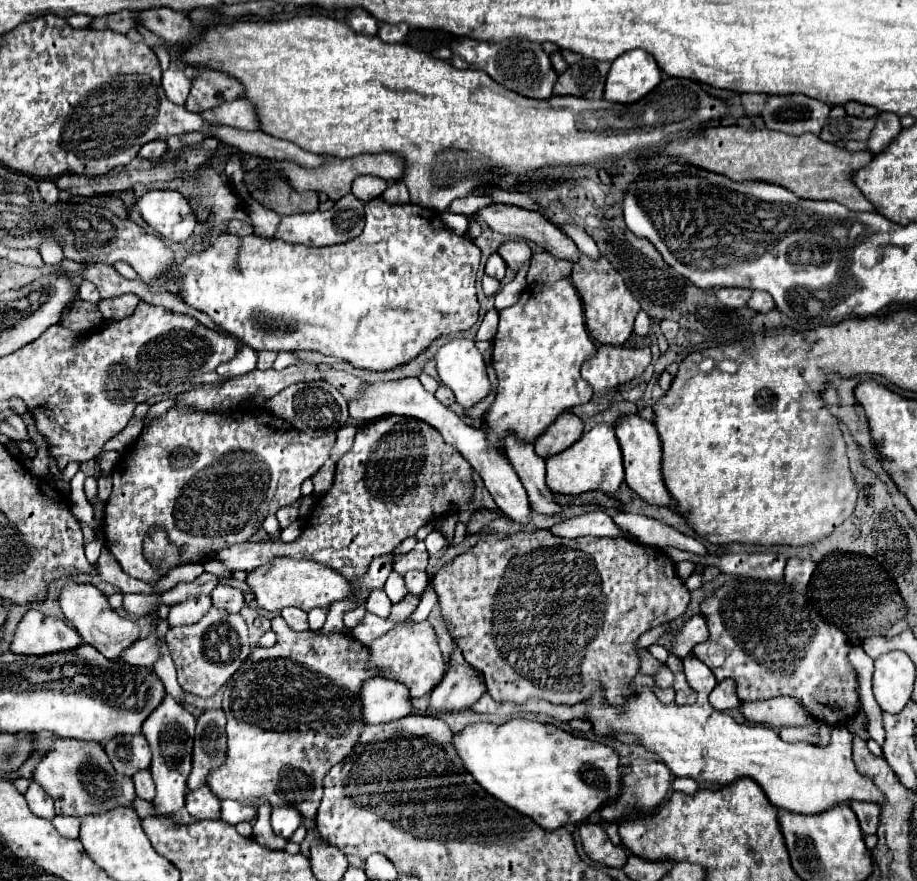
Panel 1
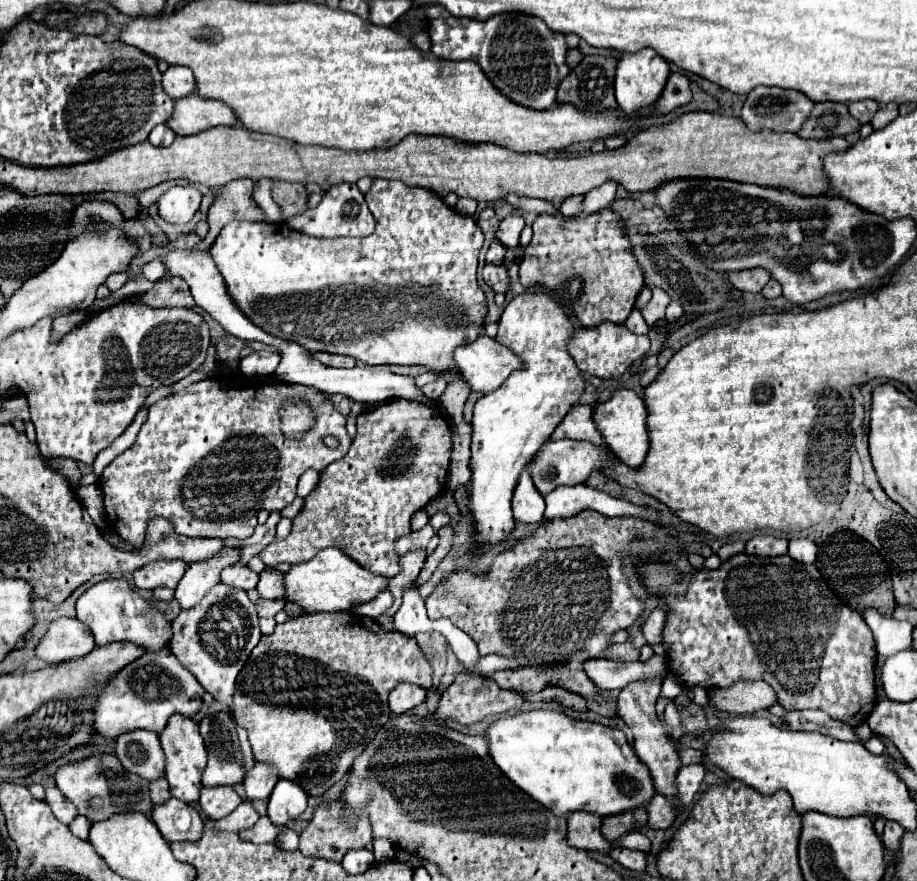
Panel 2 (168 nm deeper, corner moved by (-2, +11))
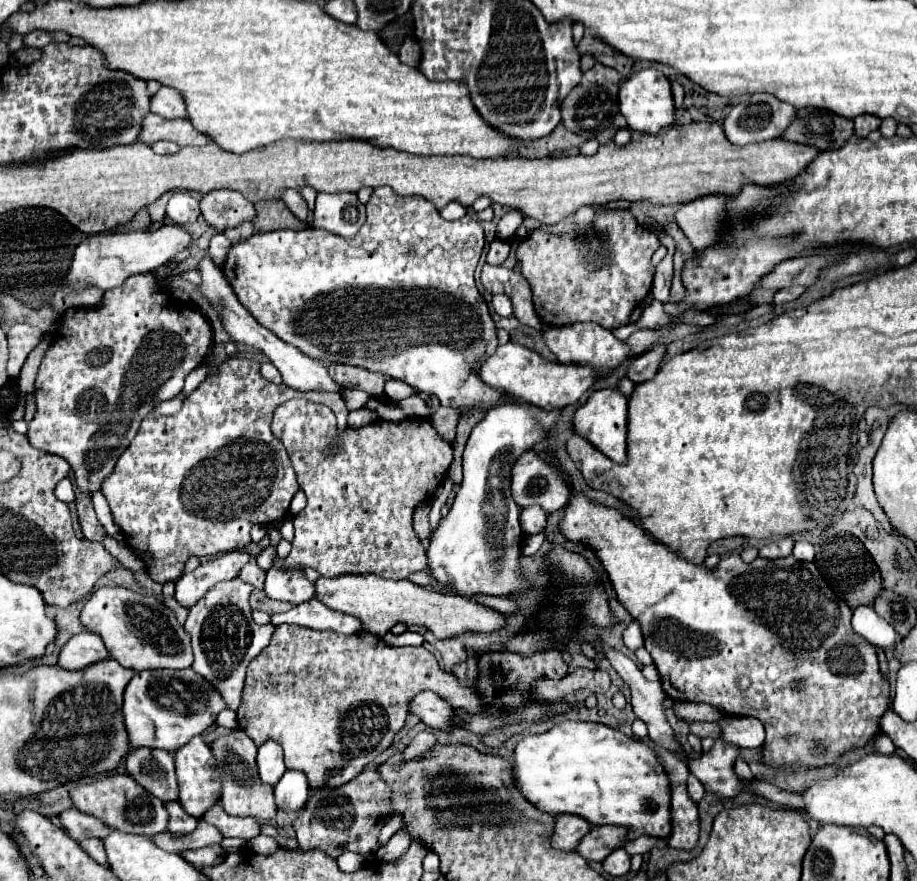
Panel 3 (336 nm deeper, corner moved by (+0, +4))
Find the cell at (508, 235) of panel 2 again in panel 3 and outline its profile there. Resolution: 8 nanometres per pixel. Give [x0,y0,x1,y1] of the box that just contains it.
[497,211,523,241]

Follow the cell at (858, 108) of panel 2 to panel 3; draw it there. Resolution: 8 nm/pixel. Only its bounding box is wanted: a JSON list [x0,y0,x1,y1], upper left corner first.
[853,115,881,139]

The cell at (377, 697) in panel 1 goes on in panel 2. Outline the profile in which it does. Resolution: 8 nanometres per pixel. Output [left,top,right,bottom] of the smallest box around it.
[389,682,427,714]

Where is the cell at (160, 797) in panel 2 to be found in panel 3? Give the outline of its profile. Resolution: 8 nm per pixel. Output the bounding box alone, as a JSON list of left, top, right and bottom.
[165,801,197,833]

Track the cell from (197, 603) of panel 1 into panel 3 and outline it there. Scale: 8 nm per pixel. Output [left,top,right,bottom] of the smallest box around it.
[175,551,249,607]

